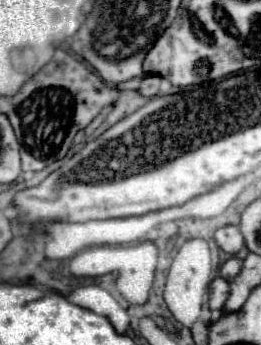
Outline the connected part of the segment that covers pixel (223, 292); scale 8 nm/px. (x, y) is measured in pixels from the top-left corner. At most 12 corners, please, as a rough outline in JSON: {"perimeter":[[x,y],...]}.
{"perimeter":[[217,276],[209,286],[213,316],[229,298],[229,282]]}

